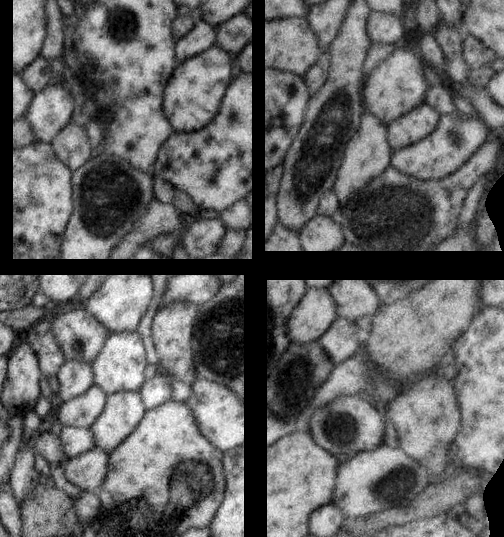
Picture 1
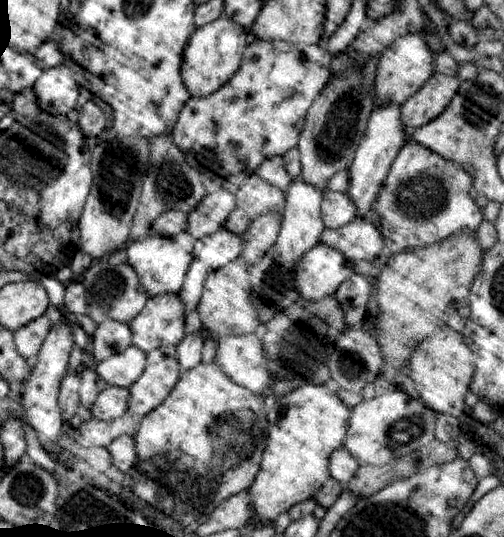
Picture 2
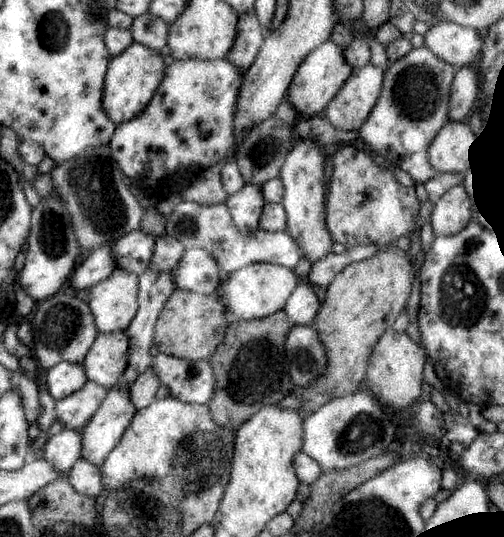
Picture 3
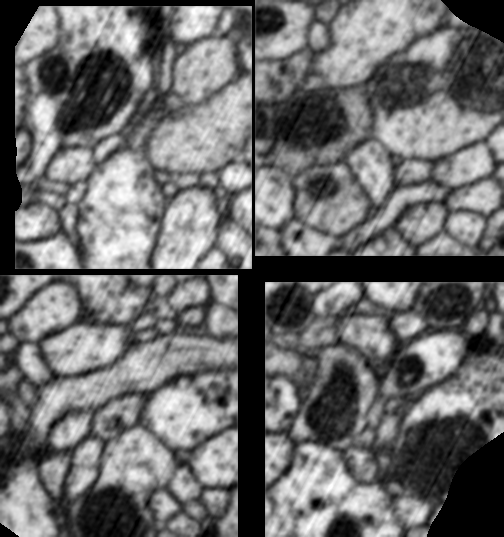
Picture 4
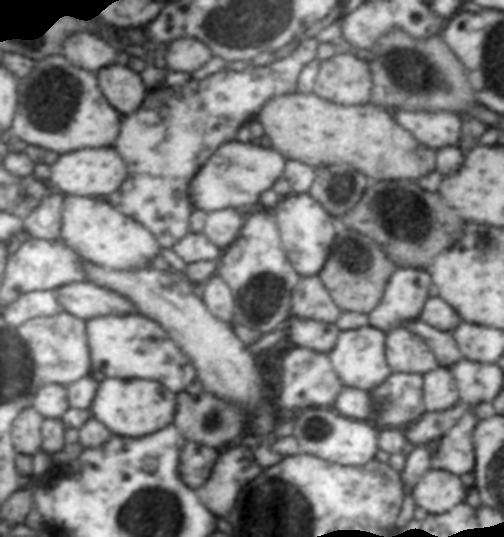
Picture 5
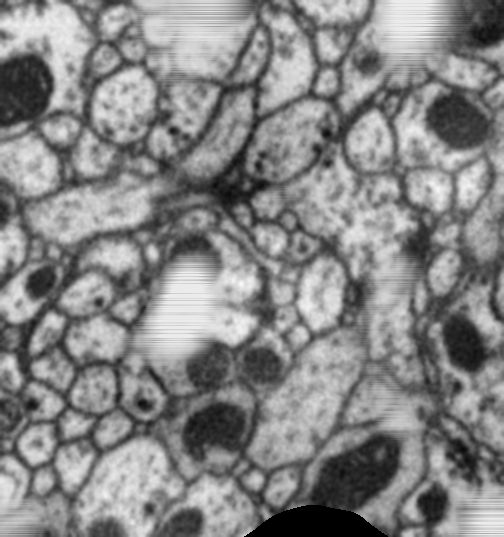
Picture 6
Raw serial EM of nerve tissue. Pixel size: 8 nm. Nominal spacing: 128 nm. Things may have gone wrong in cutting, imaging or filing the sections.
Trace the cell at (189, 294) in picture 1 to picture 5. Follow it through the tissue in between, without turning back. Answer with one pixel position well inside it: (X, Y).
(443, 345)

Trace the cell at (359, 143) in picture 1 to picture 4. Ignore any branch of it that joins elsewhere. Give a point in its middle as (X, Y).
(189, 226)

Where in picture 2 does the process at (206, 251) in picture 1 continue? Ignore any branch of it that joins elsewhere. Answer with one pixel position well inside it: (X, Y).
(209, 216)

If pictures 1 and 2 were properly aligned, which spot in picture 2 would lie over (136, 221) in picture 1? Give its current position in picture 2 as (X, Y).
(159, 188)

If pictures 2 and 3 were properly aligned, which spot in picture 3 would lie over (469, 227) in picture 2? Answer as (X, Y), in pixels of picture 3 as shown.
(414, 216)

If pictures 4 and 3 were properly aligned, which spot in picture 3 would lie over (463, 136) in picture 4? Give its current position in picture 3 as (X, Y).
(114, 461)

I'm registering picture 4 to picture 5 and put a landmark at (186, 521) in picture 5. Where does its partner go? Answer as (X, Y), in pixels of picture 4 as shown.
(381, 515)

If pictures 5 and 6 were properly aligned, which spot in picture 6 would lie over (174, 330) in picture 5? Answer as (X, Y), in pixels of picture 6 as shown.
(190, 162)

